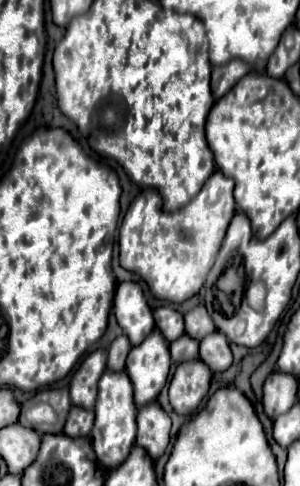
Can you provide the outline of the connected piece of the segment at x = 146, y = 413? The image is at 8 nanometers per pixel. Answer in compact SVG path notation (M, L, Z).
M152 401L140 407L136 445L144 447L152 459L158 459L168 447L168 439L170 439L170 417L160 407L160 403Z

